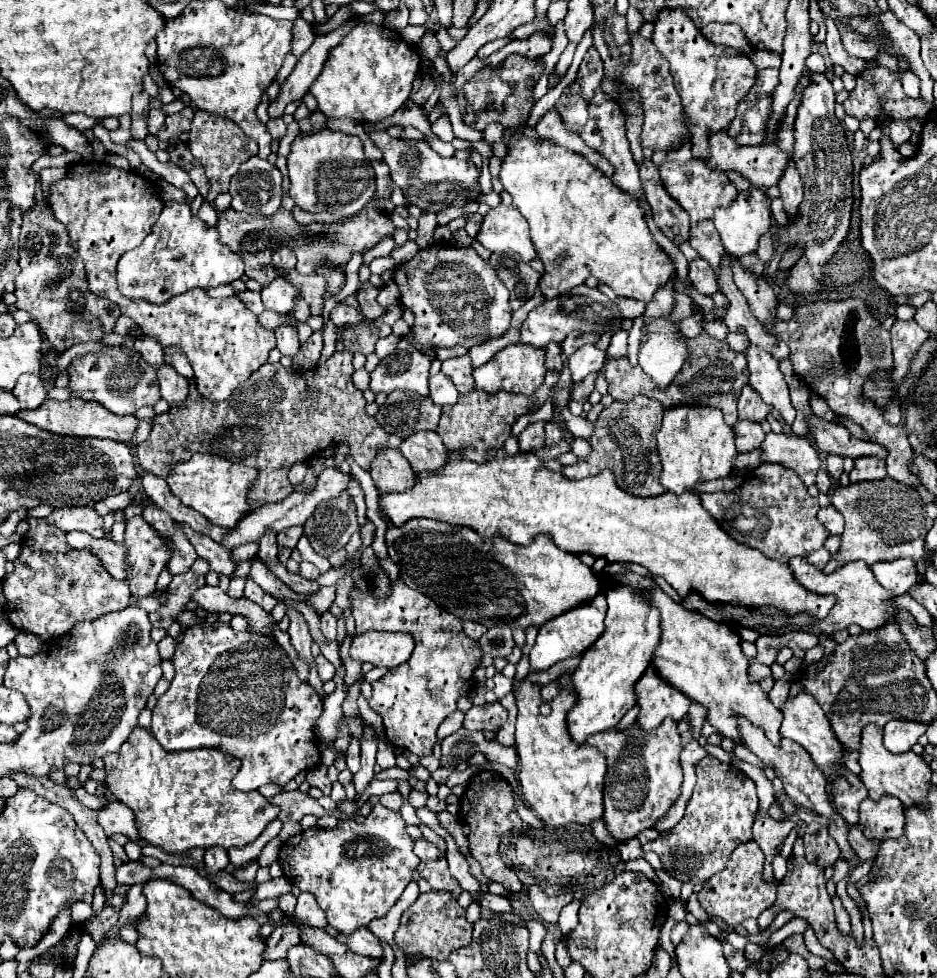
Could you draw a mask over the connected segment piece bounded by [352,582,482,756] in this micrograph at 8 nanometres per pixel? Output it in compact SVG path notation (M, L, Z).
M404 582L392 584L392 594L384 602L378 602L370 592L362 594L354 588L352 610L356 634L366 630L396 630L414 636L416 648L410 662L396 666L374 682L368 704L382 716L386 736L394 746L406 748L416 756L430 756L438 742L438 726L456 710L456 700L468 696L472 690L472 672L482 658L478 642L462 632L462 622L456 616L442 610L424 594L408 588Z

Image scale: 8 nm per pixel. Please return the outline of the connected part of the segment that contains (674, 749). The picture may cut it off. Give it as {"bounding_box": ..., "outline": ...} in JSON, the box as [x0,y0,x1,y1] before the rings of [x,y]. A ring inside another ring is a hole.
{"bounding_box":[588,718,682,842],"outline":[[[666,718],[650,734],[640,734],[636,724],[628,726],[622,732],[606,730],[592,734],[588,738],[588,744],[596,746],[608,760],[604,782],[604,822],[610,834],[618,842],[624,842],[638,836],[638,832],[646,828],[654,828],[656,822],[668,814],[668,810],[680,796],[682,744],[676,722]]]}

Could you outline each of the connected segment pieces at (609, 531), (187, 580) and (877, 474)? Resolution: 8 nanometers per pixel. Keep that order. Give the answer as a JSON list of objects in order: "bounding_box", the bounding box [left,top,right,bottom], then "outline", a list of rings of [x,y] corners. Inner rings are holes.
[{"bounding_box":[380,450,836,618],"outline":[[[492,450],[484,464],[450,454],[442,472],[418,474],[418,484],[412,490],[380,492],[380,506],[394,526],[402,526],[410,518],[432,518],[474,528],[482,536],[504,536],[520,546],[528,546],[538,534],[548,534],[554,538],[556,546],[566,552],[592,552],[596,558],[604,556],[608,562],[642,564],[650,574],[662,576],[680,594],[680,598],[684,598],[690,590],[698,590],[708,602],[734,602],[756,608],[768,604],[788,612],[790,616],[806,610],[814,618],[824,618],[836,600],[834,596],[820,596],[802,588],[794,580],[788,564],[774,562],[760,550],[732,540],[702,508],[700,498],[692,492],[684,492],[680,496],[666,492],[654,498],[638,498],[620,490],[610,470],[602,470],[586,480],[568,480],[564,474],[548,470],[532,452],[518,452],[510,456],[504,450]]]},{"bounding_box":[154,558,210,630],"outline":[[[198,558],[186,574],[176,574],[174,576],[174,580],[168,586],[168,592],[166,592],[168,594],[166,604],[160,606],[160,610],[156,612],[158,620],[154,622],[154,628],[164,628],[166,630],[178,618],[178,614],[184,610],[184,606],[192,598],[194,590],[204,586],[204,574],[208,570],[210,570],[208,562]]]},{"bounding_box":[850,458,886,482],"outline":[[[858,458],[854,462],[854,470],[850,472],[850,482],[864,482],[864,480],[882,480],[886,478],[886,464],[878,458]]]}]

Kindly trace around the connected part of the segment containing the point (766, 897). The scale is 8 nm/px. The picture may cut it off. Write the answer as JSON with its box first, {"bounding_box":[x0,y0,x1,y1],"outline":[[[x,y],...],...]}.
{"bounding_box":[698,840,776,928],"outline":[[[754,840],[744,842],[734,850],[734,854],[730,854],[726,868],[704,882],[704,888],[698,892],[700,906],[708,914],[722,918],[732,928],[738,928],[748,918],[758,918],[776,900],[776,888],[768,886],[762,880],[762,866],[764,866],[764,854],[760,846]]]}

